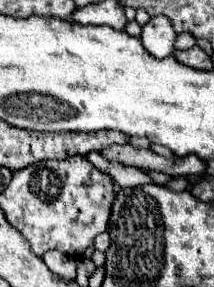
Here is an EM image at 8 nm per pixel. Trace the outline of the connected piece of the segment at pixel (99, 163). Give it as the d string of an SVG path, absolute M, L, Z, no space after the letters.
M88 154L88 160L94 162L94 166L98 170L112 174L112 178L120 186L136 186L136 184L150 184L150 182L154 182L148 172L144 172L140 168L130 168L130 166L122 166L122 164L108 162L108 160L102 158L102 154Z

